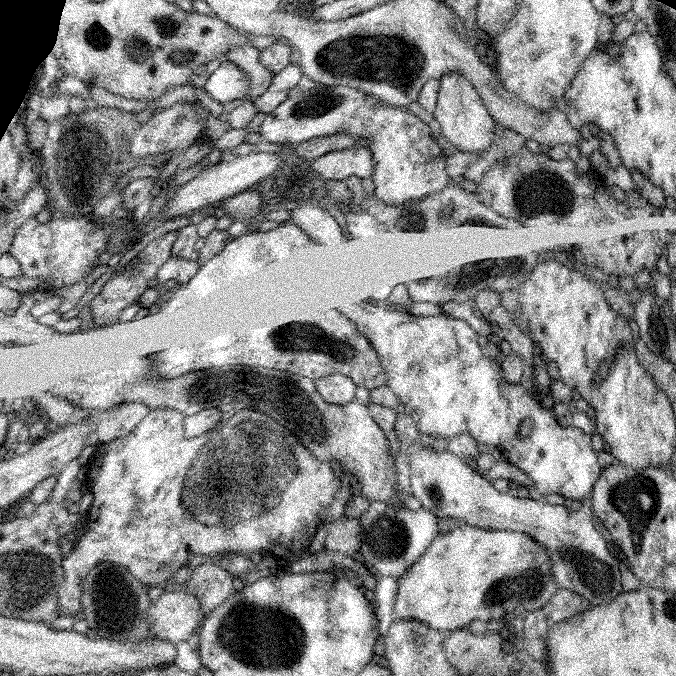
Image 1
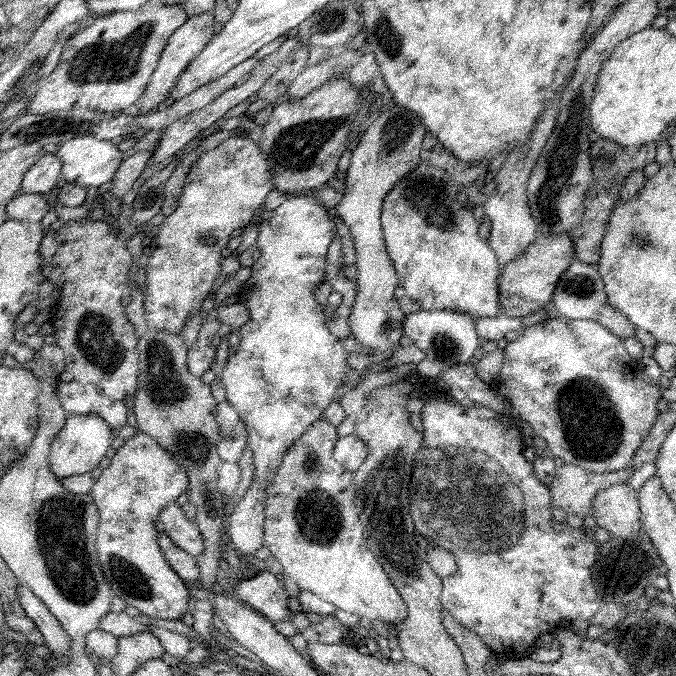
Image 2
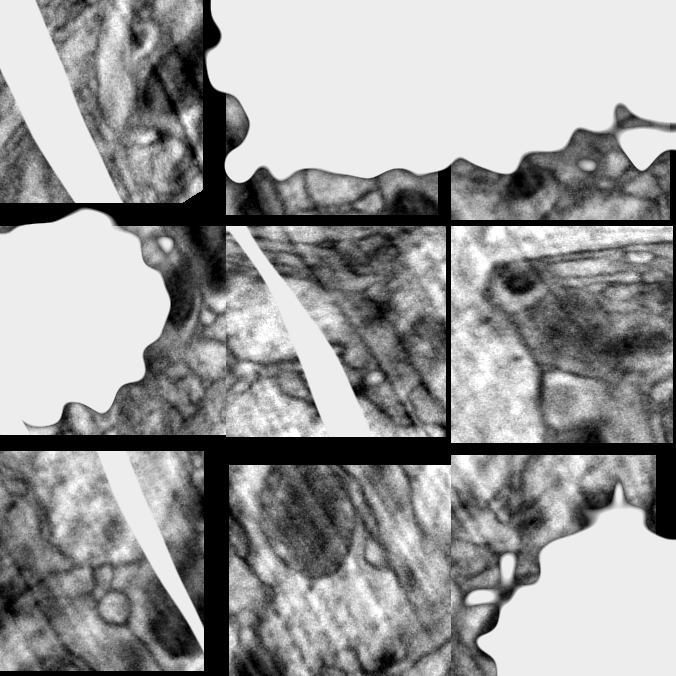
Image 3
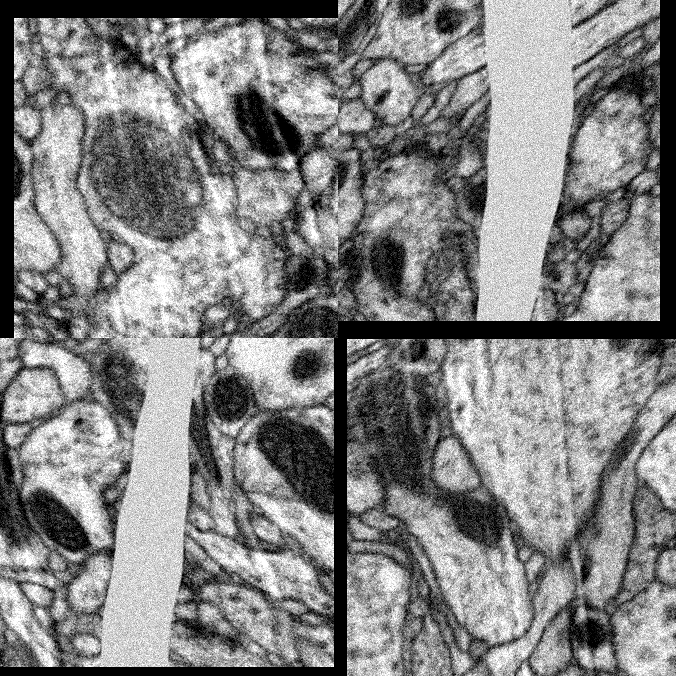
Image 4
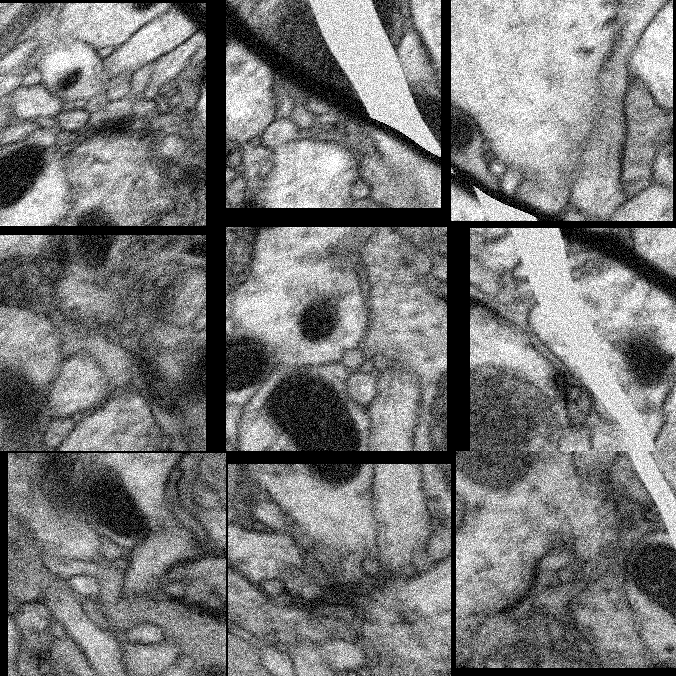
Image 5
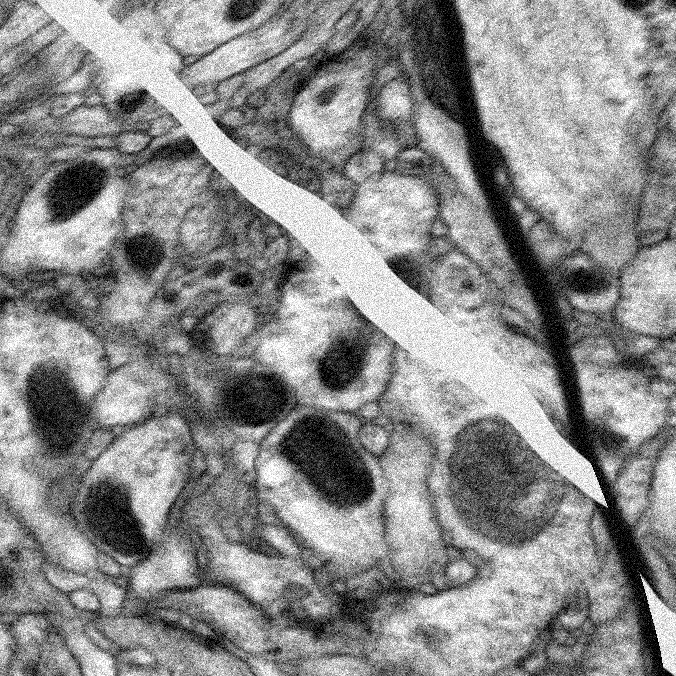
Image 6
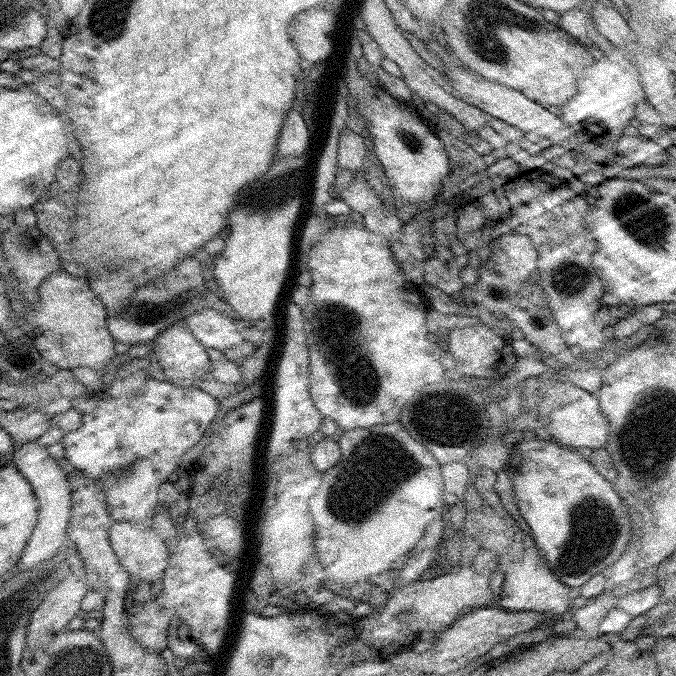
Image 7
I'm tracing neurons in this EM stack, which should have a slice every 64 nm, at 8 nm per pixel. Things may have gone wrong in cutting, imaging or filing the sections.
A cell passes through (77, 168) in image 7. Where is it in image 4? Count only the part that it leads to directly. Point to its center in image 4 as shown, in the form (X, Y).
(655, 524)

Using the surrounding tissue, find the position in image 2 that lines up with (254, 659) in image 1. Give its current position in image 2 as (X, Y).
(613, 412)

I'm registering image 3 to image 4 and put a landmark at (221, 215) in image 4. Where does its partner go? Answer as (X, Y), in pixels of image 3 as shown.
(283, 581)

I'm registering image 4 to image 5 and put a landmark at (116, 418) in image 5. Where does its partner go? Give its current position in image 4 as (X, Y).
(74, 427)

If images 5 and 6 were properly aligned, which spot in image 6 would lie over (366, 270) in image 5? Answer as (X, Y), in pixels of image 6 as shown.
(428, 289)

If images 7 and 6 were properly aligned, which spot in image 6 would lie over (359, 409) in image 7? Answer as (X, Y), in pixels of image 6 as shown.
(339, 392)

